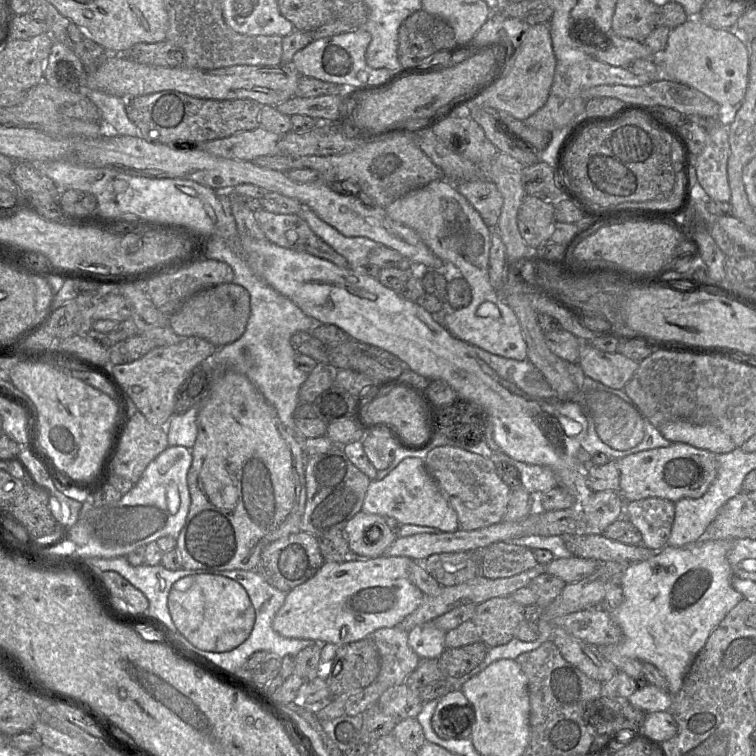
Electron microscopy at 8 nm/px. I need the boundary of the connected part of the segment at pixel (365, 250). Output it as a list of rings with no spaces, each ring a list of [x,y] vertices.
[[[303,207],[298,215],[319,238],[342,255],[348,261],[349,269],[354,271],[364,268],[368,264],[370,251],[376,245],[382,245],[365,237],[344,236],[308,208]]]

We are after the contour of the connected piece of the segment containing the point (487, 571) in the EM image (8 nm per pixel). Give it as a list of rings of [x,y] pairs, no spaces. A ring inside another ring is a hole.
[[[496,542],[482,550],[481,575],[488,579],[508,578],[538,564],[533,550],[505,542]]]

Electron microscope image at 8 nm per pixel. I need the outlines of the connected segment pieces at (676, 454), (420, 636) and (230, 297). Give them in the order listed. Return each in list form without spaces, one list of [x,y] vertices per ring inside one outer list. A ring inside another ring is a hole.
[[[673,443],[669,447],[655,448],[655,449],[640,451],[640,452],[633,453],[633,454],[627,455],[625,457],[619,458],[619,459],[611,459],[611,460],[616,460],[616,463],[617,463],[617,466],[618,466],[619,472],[620,472],[619,494],[627,502],[634,501],[634,500],[641,500],[641,499],[649,498],[649,497],[667,499],[674,503],[683,498],[697,499],[697,498],[702,497],[705,494],[705,492],[708,490],[708,488],[710,487],[710,485],[712,484],[712,482],[714,481],[714,479],[716,478],[716,475],[717,475],[716,454],[703,450],[703,449],[695,448],[693,446],[690,446],[690,445],[684,444],[684,443]]]
[[[433,621],[414,627],[408,633],[408,643],[420,658],[438,659],[445,650],[446,632],[437,628]]]
[[[232,282],[201,290],[191,296],[177,312],[170,316],[169,325],[182,337],[200,337],[219,348],[234,343],[244,334],[249,316],[249,293]]]

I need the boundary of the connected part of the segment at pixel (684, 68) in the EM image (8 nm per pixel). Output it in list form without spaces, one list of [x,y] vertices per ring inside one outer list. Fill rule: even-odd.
[[[700,13],[700,18],[689,18],[685,23],[671,29],[667,45],[661,52],[653,53],[653,61],[658,66],[657,79],[675,80],[688,85],[714,101],[722,107],[722,116],[726,119],[742,103],[749,81],[749,51],[748,42],[742,42],[734,33],[734,27],[716,29],[706,24]]]

